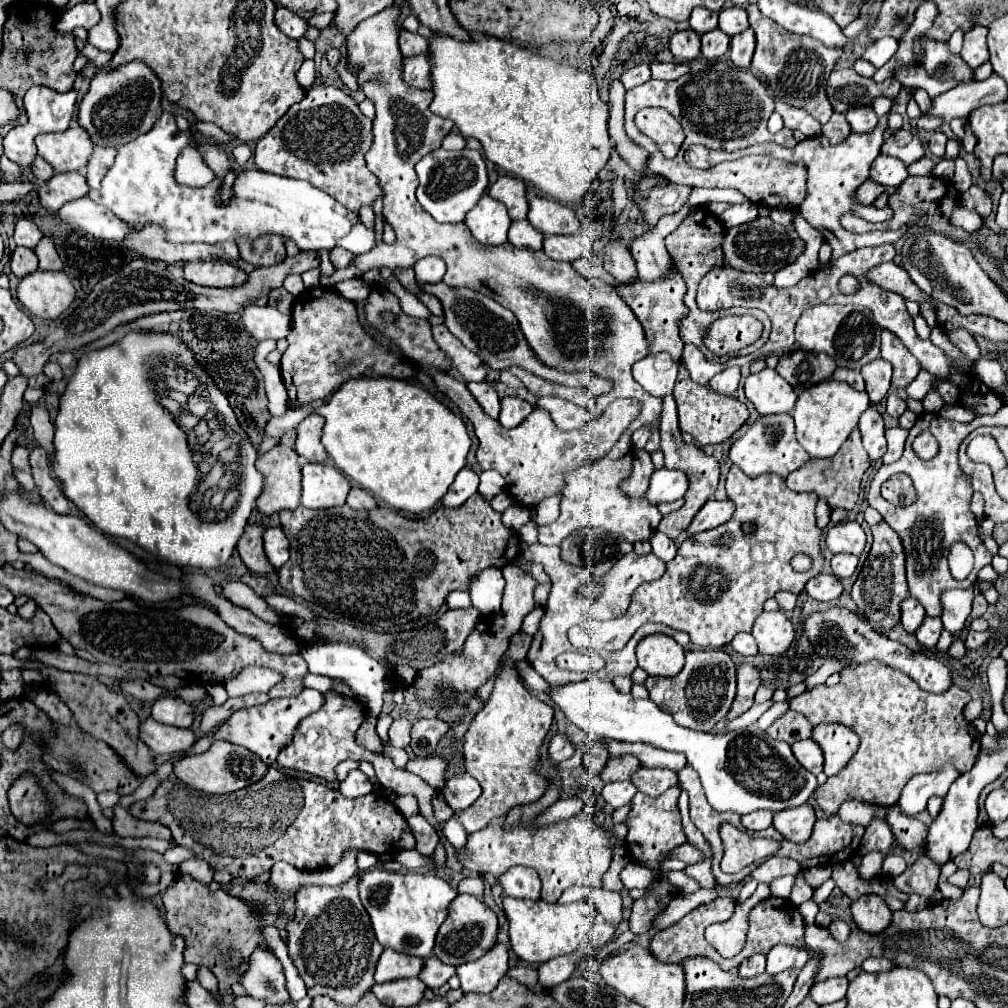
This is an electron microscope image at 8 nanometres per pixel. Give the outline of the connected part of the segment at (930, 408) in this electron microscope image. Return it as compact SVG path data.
M929 392L925 398L923 398L923 408L925 408L925 412L933 412L933 414L937 414L941 408L943 408L943 398L937 394L937 392Z

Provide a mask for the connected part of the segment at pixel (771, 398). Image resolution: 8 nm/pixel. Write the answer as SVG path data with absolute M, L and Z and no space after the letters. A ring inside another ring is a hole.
M763 368L745 380L745 396L755 404L759 414L781 414L795 406L795 390L779 378L773 368Z

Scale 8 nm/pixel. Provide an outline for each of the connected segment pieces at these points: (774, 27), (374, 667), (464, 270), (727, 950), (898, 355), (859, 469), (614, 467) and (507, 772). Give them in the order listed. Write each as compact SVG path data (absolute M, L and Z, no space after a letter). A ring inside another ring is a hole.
M755 4L747 6L747 14L749 14L749 24L757 36L757 48L753 54L751 72L761 74L761 78L767 78L767 84L773 86L773 94L779 100L807 110L813 118L825 124L833 114L833 108L825 94L825 84L837 58L841 56L841 50L823 46L823 42L819 42L817 38L799 36L783 30L777 22L763 16Z
M337 642L337 644L311 644L311 646L305 646L303 648L303 658L307 662L307 668L310 673L347 680L351 692L355 696L367 698L369 710L371 712L377 710L377 716L381 714L383 694L393 688L393 680L395 678L391 678L391 674L387 674L387 670L383 668L383 664L379 660L371 658L367 654L367 650L363 650L359 646L351 646L347 642Z
M391 6L363 20L361 26L347 36L349 62L353 66L361 66L361 74L357 76L359 86L365 96L373 100L377 112L373 118L373 146L371 152L365 154L365 160L367 168L383 186L383 216L391 222L397 240L395 244L377 244L371 252L357 256L345 270L321 276L321 286L329 288L341 280L361 278L371 268L409 268L425 256L441 256L447 264L443 282L449 286L469 286L509 308L517 316L529 346L543 364L567 372L591 368L593 374L609 378L615 384L611 394L597 398L597 404L603 408L595 406L593 418L599 418L605 406L617 398L635 398L641 402L641 412L631 424L631 432L641 428L645 422L657 420L661 412L661 398L647 394L631 376L631 366L649 354L647 338L643 338L643 326L639 326L639 320L617 296L613 286L607 286L597 278L585 280L573 270L571 264L551 260L543 250L531 252L527 248L515 248L509 242L503 246L483 246L473 240L465 222L435 222L417 204L417 174L413 168L427 152L441 146L443 136L447 136L453 128L453 122L449 118L435 116L429 110L433 100L429 90L419 90L403 82L403 56L397 44L397 16L399 10Z
M759 884L759 888L755 890L755 894L751 898L747 898L745 902L737 902L735 908L735 918L731 918L725 924L713 924L705 930L707 942L723 956L723 958L731 958L737 956L743 950L743 942L747 936L747 914L765 898L769 898L769 886L767 884Z
M889 330L881 334L881 358L893 366L893 388L907 388L921 370L917 358Z
M853 430L835 456L817 458L817 460L811 458L805 466L801 466L799 470L795 470L793 474L787 476L787 486L791 490L813 490L819 498L827 500L829 508L851 510L857 502L859 484L861 484L861 478L863 478L865 470L869 468L869 464L871 464L871 460L861 444L861 434L859 434L859 430Z
M623 434L619 442L595 462L585 462L581 468L569 470L565 474L565 488L561 500L561 514L555 522L545 524L539 530L539 542L547 546L559 546L573 530L577 528L605 528L615 532L631 542L649 540L657 530L661 514L657 506L649 504L645 498L631 498L621 492L621 482L629 478L631 464L633 464L633 450L629 444L631 434Z
M507 662L499 674L485 708L473 718L465 734L465 770L483 788L479 800L467 808L459 820L467 832L485 828L495 816L505 816L511 808L537 802L547 790L547 778L537 772L539 748L553 722L553 708L529 694L519 682L515 662Z

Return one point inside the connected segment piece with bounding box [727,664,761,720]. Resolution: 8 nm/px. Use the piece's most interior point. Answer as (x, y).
(748, 679)

